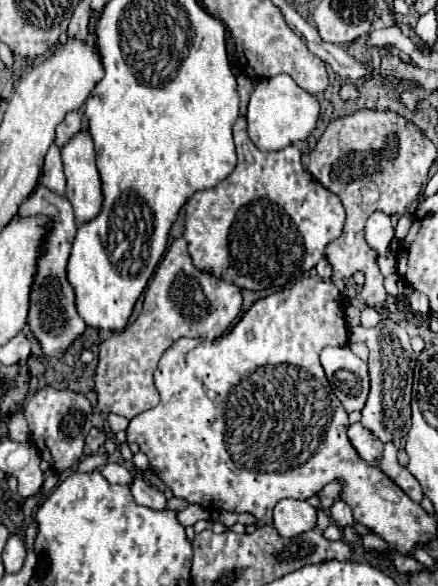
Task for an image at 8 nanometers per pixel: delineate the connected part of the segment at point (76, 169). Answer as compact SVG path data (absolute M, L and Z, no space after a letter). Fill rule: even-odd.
M80 131L78 135L72 137L72 141L68 145L64 145L62 149L62 161L64 161L64 173L66 173L66 199L72 203L74 213L76 213L76 221L78 225L92 221L100 209L102 209L102 183L100 183L100 175L96 169L96 153L94 153L94 143L90 133Z

